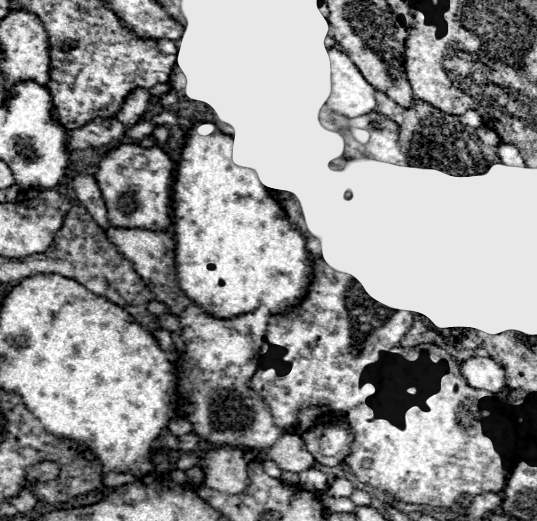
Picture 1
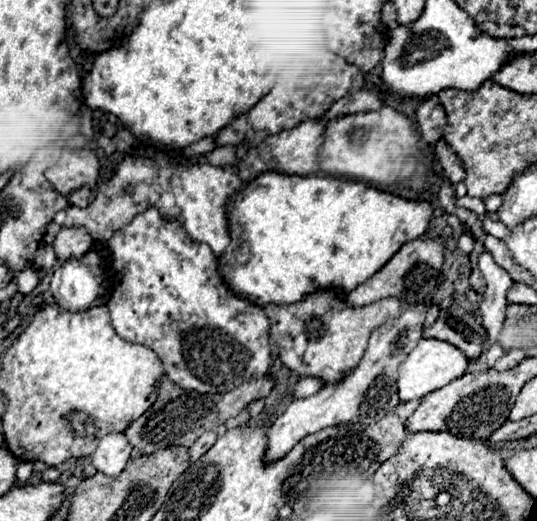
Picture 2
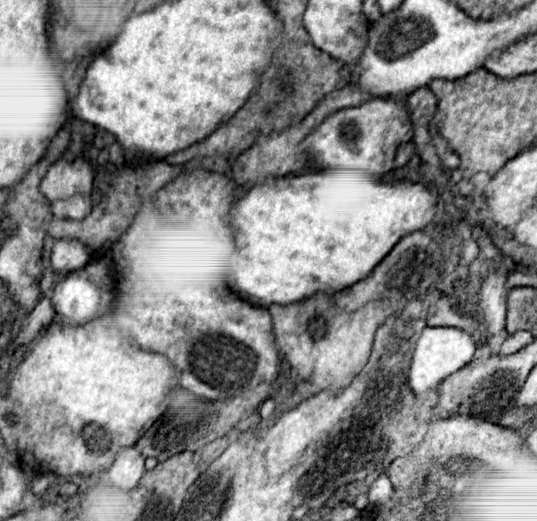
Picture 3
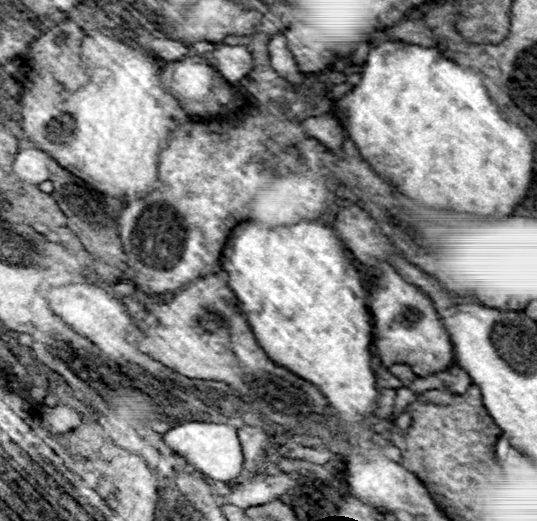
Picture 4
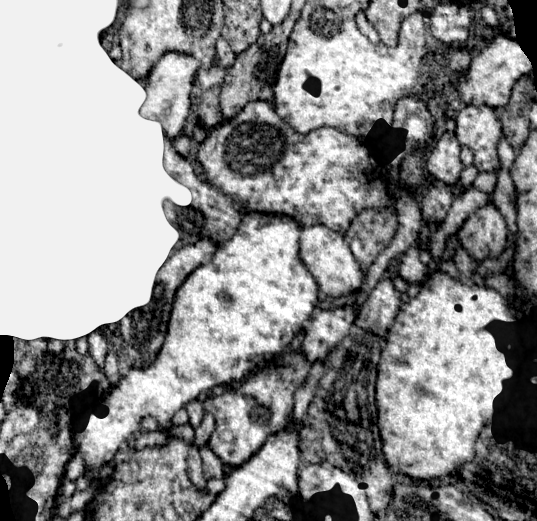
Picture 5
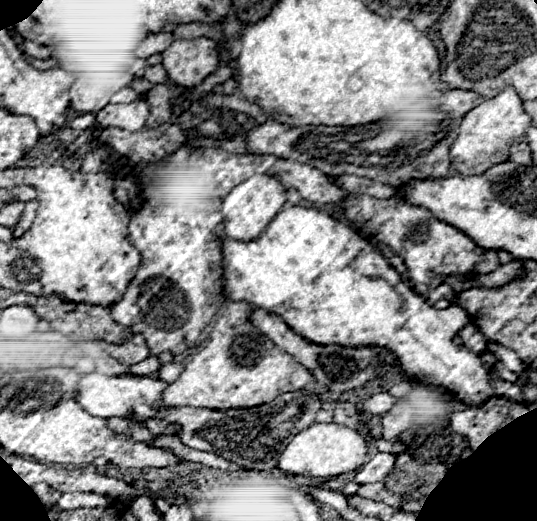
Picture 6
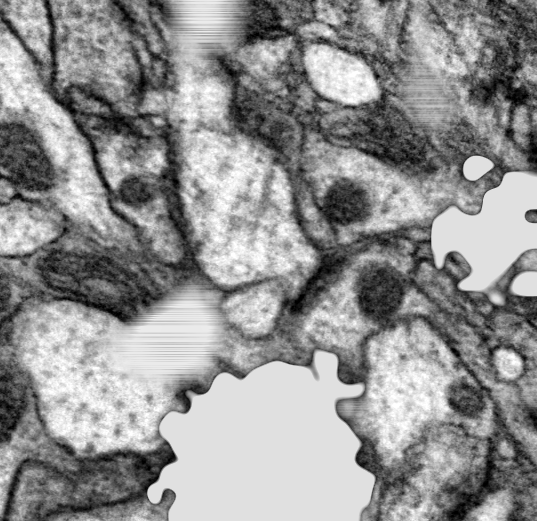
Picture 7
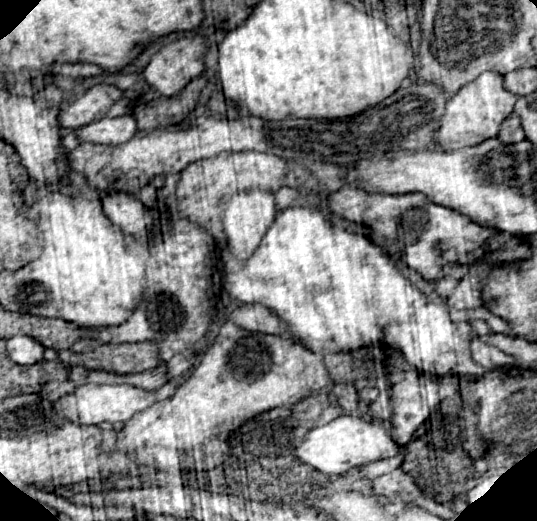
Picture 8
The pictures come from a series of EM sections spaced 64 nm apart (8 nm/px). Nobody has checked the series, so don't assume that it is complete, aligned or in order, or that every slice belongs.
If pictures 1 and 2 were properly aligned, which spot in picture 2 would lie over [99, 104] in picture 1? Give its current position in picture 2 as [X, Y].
[457, 127]

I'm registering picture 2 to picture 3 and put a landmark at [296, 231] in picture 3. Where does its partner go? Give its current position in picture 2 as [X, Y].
[298, 233]

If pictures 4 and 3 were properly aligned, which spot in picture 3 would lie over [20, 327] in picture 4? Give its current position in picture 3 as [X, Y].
[283, 517]

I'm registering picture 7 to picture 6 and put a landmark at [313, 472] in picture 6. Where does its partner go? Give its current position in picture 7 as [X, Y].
[362, 66]

